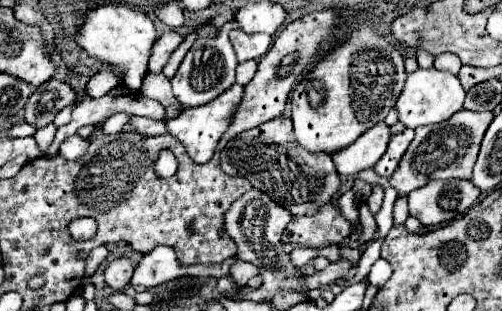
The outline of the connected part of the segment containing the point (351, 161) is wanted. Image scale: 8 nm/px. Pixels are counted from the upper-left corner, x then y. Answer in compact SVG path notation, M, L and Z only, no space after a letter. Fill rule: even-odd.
M384 122L372 126L350 146L332 154L338 174L356 176L362 170L372 168L384 156L388 142L390 142L390 128Z

